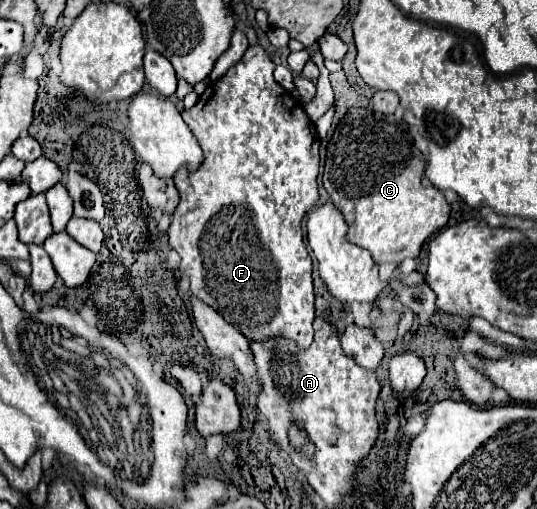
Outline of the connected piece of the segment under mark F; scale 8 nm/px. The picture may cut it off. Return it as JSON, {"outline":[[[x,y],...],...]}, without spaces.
{"outline":[[[256,45],[256,47],[248,47],[248,51],[244,53],[242,61],[238,65],[234,65],[220,81],[216,81],[214,85],[210,85],[198,99],[198,103],[182,113],[182,119],[186,121],[186,125],[190,127],[190,131],[194,133],[194,137],[198,139],[202,151],[204,151],[204,161],[200,165],[198,171],[186,171],[180,169],[174,175],[174,183],[176,189],[180,191],[180,205],[176,207],[174,215],[172,215],[172,223],[168,229],[168,243],[174,251],[178,251],[178,255],[182,257],[180,263],[180,275],[186,277],[190,281],[190,293],[204,301],[206,305],[210,305],[214,311],[218,311],[232,327],[236,327],[244,337],[264,343],[266,339],[274,339],[274,337],[284,337],[294,341],[300,349],[306,349],[312,343],[312,321],[314,321],[314,285],[312,285],[312,259],[304,247],[304,237],[302,237],[302,219],[304,215],[318,203],[320,193],[318,193],[318,183],[316,183],[316,175],[318,175],[318,167],[320,167],[320,157],[318,157],[318,145],[320,145],[320,137],[314,137],[314,127],[310,117],[306,115],[306,111],[302,109],[300,99],[296,99],[290,91],[286,91],[284,87],[280,87],[272,73],[274,73],[274,63],[272,59],[266,55],[266,51]]]}

